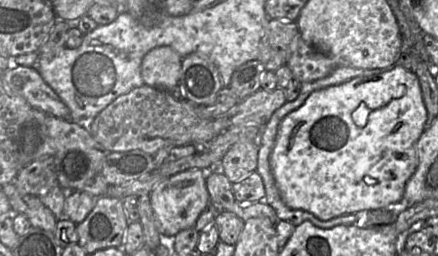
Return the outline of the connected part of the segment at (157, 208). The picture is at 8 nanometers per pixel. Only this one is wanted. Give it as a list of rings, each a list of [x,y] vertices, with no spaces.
[[[200,169],[179,172],[157,184],[150,192],[150,204],[160,235],[175,237],[180,231],[194,227],[201,213],[210,204],[210,196],[206,188],[207,172]]]

